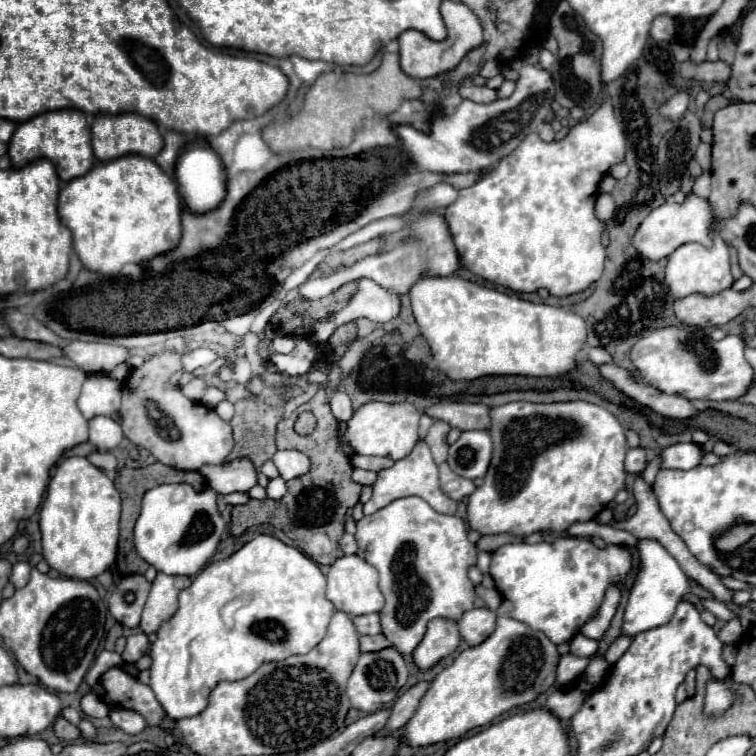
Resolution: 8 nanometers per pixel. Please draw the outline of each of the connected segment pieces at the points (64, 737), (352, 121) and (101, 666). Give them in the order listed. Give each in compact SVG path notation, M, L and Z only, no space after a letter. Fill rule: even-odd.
M62 716L54 722L54 734L56 734L62 742L72 742L72 740L78 740L78 738L80 738L78 726L70 724L70 722L64 720Z
M384 52L380 68L372 74L360 74L360 76L352 72L340 76L334 72L320 74L318 80L308 88L300 114L280 124L278 128L266 126L262 130L262 138L276 154L302 150L306 146L318 150L346 148L352 144L354 134L358 128L362 128L364 120L370 120L376 114L378 116L394 114L402 102L418 100L420 96L422 96L420 84L414 78L406 78L406 74L402 74L398 54Z
M102 650L102 652L98 654L94 666L88 670L88 674L86 674L86 682L88 682L90 686L94 686L94 684L98 682L98 678L100 678L106 670L116 668L116 666L122 666L122 658L120 658L120 654L116 654L116 652L108 652L108 650Z

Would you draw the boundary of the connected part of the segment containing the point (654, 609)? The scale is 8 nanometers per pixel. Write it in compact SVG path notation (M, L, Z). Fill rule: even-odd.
M640 540L638 550L640 550L640 568L638 568L636 582L630 590L630 598L628 598L628 604L624 610L624 622L622 622L622 634L624 636L636 636L644 630L666 624L672 618L674 608L682 600L684 594L692 593L703 599L713 599L707 590L700 586L688 584L686 574L680 570L678 562L666 552L666 548L660 542Z

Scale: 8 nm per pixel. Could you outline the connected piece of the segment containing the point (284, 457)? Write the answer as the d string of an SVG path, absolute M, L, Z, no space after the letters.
M280 450L274 454L272 460L284 480L292 480L296 476L306 474L306 470L310 470L310 460L306 458L306 454L298 450Z

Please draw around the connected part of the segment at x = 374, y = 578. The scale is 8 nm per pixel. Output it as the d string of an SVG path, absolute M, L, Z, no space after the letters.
M342 556L338 558L326 576L328 588L326 588L326 598L334 604L336 610L346 612L350 616L364 616L364 614L374 614L380 612L384 606L384 598L378 590L378 570L370 566L368 562L362 562L358 556Z

